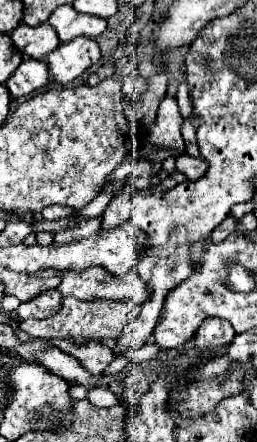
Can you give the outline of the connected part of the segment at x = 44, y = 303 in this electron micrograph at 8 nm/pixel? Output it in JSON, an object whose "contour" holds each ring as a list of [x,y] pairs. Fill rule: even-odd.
{"contour":[[[57,289],[47,290],[29,302],[21,302],[17,308],[17,314],[21,320],[47,318],[59,310],[62,299],[63,296]]]}

